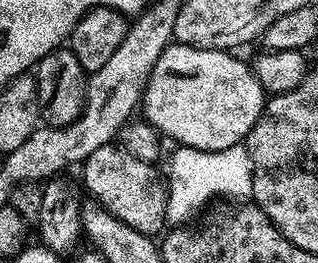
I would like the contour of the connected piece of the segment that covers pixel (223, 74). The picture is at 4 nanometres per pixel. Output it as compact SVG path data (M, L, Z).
M176 41L166 47L143 90L143 111L147 122L166 139L174 139L174 144L194 147L200 151L218 151L238 146L249 135L249 130L259 121L267 102L267 92L263 90L253 68L248 62L236 59L229 51L195 49Z

